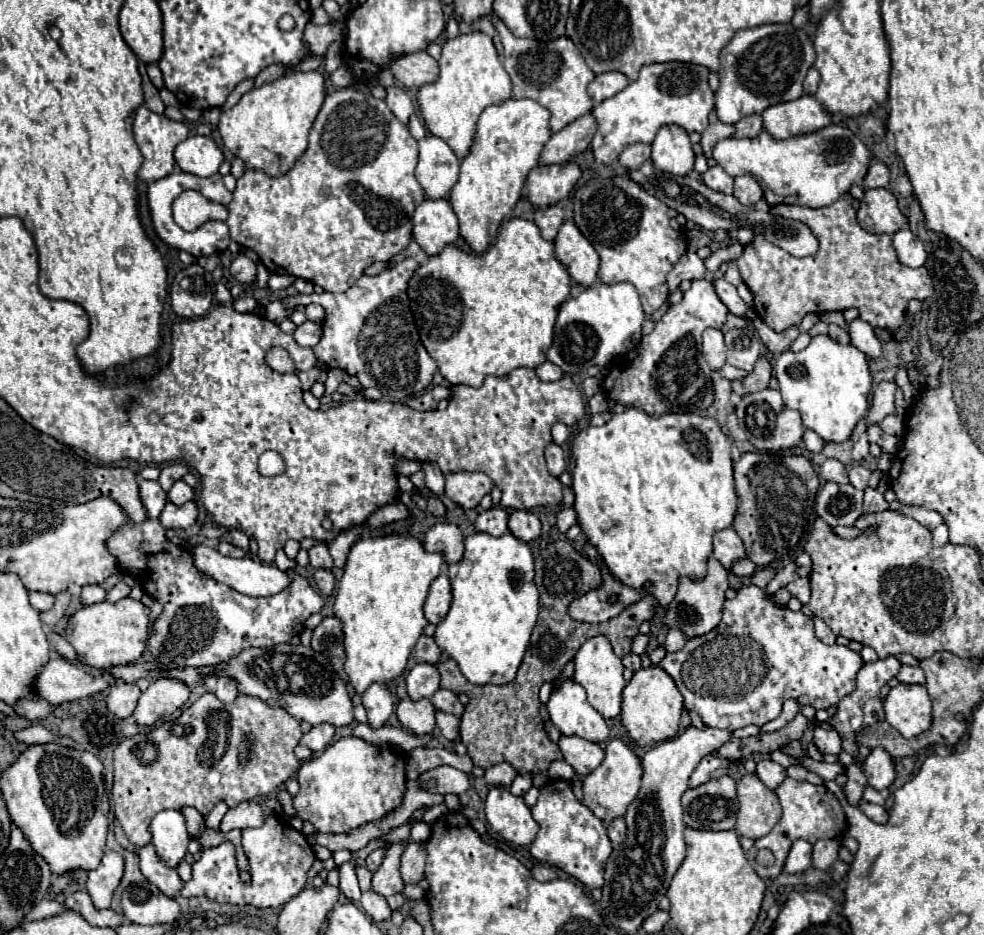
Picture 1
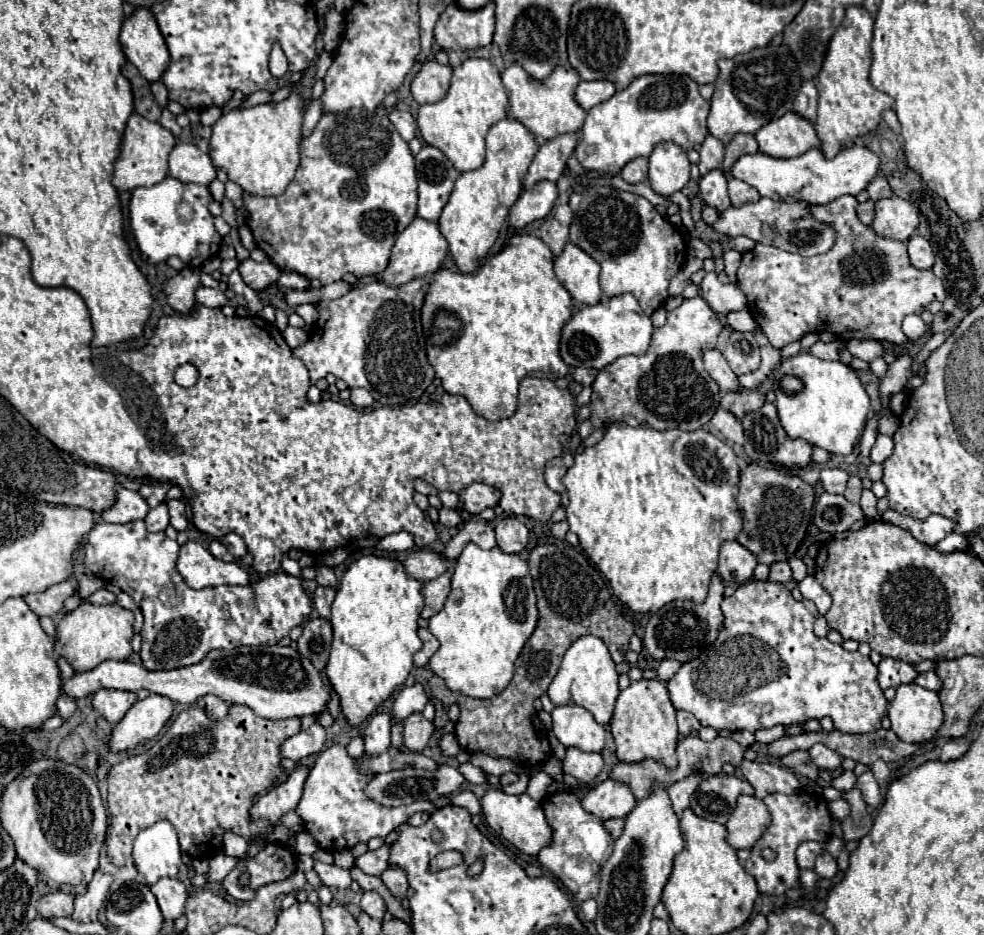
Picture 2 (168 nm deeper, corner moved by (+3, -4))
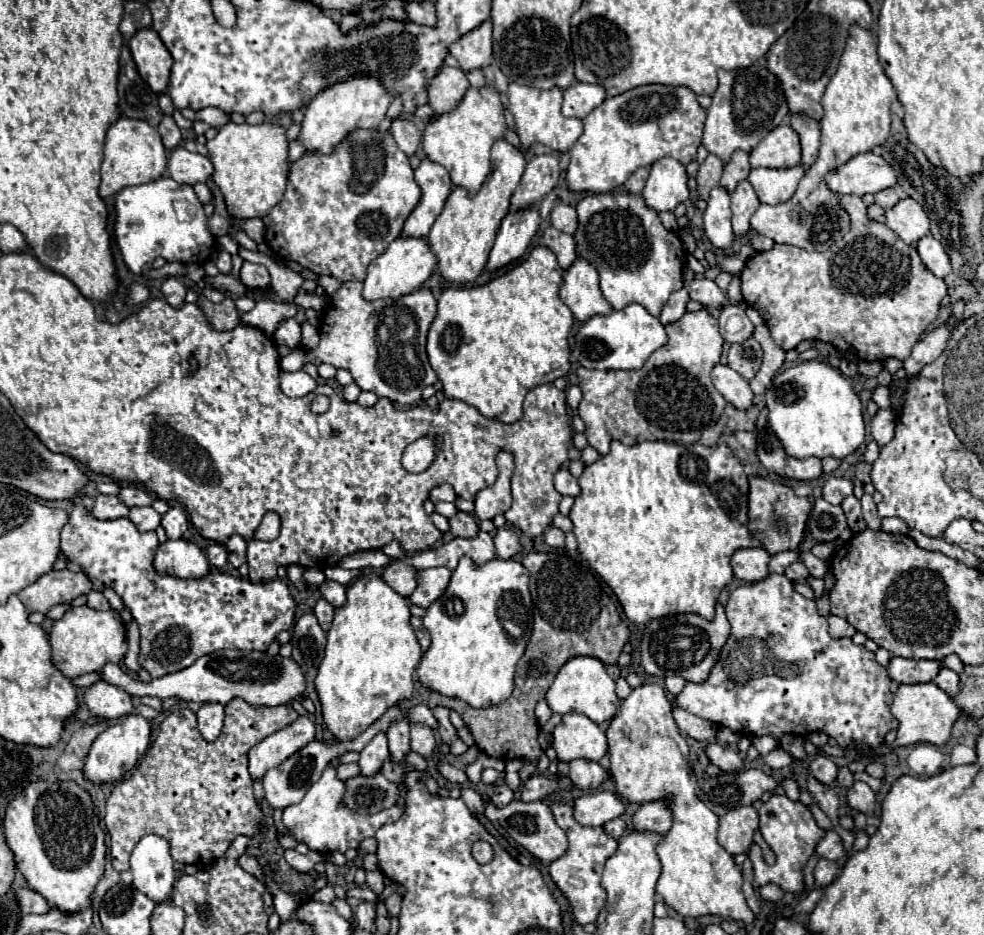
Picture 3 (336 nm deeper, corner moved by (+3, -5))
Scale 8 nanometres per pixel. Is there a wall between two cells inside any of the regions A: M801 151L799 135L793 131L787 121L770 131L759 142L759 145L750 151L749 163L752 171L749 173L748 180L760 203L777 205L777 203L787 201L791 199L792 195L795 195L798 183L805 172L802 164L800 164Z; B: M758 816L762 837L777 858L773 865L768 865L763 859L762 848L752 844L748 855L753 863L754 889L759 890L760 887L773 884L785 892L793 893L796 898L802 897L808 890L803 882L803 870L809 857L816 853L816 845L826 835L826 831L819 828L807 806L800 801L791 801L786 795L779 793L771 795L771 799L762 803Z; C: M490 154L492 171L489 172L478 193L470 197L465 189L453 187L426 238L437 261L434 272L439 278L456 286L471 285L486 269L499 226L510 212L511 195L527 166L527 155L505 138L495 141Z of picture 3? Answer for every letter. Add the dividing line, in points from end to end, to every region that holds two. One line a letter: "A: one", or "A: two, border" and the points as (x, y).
A: two, border (799, 164), (789, 167), (752, 168)
B: one
C: one

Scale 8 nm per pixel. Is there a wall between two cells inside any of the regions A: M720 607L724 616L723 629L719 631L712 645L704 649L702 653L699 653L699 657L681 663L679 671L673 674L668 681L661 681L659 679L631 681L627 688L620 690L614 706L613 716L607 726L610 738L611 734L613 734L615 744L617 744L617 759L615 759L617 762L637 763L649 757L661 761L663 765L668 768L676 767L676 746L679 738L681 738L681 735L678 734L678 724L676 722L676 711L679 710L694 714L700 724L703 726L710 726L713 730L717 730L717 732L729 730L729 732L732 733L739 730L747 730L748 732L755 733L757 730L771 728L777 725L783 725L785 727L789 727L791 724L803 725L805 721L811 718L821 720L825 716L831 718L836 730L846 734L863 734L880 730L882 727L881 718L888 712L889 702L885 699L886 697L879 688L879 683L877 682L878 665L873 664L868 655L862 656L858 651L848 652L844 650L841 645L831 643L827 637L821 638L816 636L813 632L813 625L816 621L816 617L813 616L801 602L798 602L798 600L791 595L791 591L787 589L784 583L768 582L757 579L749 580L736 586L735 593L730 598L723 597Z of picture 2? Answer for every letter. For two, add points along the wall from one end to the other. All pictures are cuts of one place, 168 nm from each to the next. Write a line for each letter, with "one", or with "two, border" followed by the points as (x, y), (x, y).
A: two, border (666, 681), (670, 701), (676, 710)

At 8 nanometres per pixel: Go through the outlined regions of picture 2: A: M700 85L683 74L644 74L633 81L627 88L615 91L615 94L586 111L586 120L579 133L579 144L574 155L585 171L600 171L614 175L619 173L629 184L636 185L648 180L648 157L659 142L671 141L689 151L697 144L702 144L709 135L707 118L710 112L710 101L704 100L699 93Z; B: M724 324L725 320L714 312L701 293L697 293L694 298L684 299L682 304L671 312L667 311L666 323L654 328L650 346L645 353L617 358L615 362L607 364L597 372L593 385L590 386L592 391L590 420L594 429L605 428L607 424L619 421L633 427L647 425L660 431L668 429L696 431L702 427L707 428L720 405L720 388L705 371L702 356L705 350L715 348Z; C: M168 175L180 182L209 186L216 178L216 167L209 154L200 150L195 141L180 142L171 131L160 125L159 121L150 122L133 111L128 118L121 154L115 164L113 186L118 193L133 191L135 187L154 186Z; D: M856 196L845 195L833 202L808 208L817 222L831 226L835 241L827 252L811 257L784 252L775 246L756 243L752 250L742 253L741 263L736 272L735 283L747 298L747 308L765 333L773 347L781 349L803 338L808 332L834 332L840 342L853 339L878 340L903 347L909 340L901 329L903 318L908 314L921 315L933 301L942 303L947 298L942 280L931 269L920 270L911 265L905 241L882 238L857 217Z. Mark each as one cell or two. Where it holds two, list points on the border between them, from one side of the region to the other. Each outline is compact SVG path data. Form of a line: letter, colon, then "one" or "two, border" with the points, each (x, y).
A: two, border (647, 157), (643, 155), (634, 157), (617, 172)
B: one
C: two, border (178, 141), (166, 159), (168, 174)
D: one

